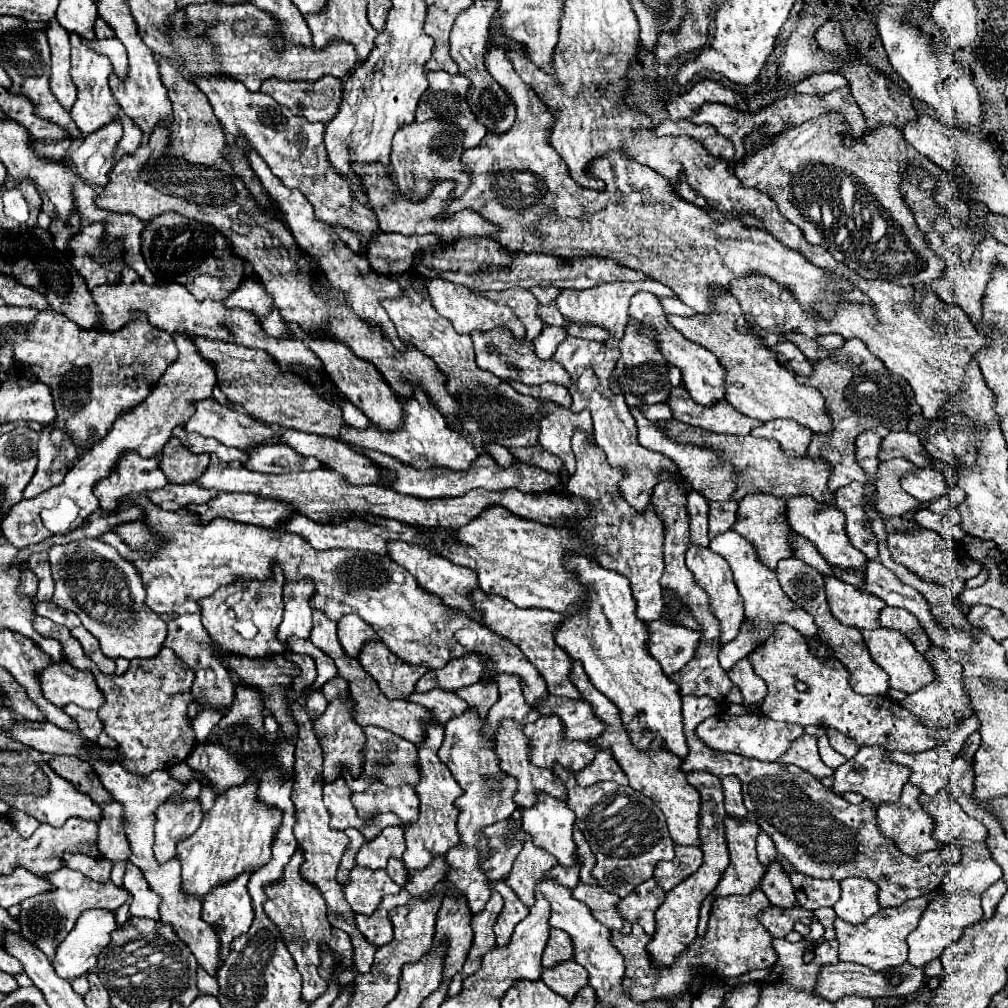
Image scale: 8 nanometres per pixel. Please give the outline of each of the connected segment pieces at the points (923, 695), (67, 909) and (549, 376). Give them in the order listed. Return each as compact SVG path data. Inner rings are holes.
M930 646L930 650L924 654L924 658L930 662L936 678L926 684L924 688L920 688L918 692L914 694L908 694L904 700L902 700L902 706L906 710L910 710L914 716L918 716L926 726L938 726L938 728L946 728L950 724L956 722L956 716L962 716L962 718L968 718L974 710L962 690L962 664L960 662L952 662L946 654L944 648L938 648L938 646Z
M60 868L56 872L44 874L44 878L50 880L50 884L54 884L54 890L50 890L46 894L38 894L34 898L28 898L28 902L22 902L18 924L22 926L22 938L26 938L34 946L38 946L50 960L54 960L54 950L66 938L66 934L74 928L76 918L82 910L88 910L88 908L116 910L128 898L126 890L116 888L112 882L100 884L100 882L94 882L94 880L86 878L84 874L74 872L70 868Z
M494 328L494 330L474 330L472 334L472 342L474 342L474 350L476 350L476 364L482 370L492 372L498 378L514 378L520 380L524 384L544 384L544 382L554 382L554 384L562 384L568 386L570 384L570 374L566 374L566 370L554 362L554 360L540 360L534 354L534 346L530 340L518 342L508 330L502 328ZM490 346L494 346L494 350L490 350Z

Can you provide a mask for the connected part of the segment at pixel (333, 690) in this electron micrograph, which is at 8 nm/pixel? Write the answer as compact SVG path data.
M332 678L330 682L326 682L326 686L322 686L322 692L326 694L326 700L330 702L332 698L336 698L342 690L346 690L348 686L346 686L346 680L344 678Z

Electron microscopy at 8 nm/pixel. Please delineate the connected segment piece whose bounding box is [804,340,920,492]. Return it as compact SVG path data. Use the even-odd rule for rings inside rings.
M846 340L846 344L832 356L816 362L812 376L804 378L804 382L822 392L828 414L832 416L834 430L828 436L814 434L806 452L812 458L826 458L830 462L832 474L828 480L828 488L832 492L854 480L870 480L866 472L858 466L858 462L854 462L854 442L858 434L876 426L906 430L910 416L920 412L920 406L914 402L914 392L910 390L910 384L900 374L886 370L886 366L858 340Z

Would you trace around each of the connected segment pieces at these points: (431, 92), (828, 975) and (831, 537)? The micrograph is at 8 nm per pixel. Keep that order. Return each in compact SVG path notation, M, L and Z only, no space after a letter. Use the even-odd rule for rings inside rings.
M428 70L426 76L428 76L430 86L426 88L426 92L422 94L422 98L420 98L420 102L418 102L416 120L418 120L418 122L424 122L426 118L450 120L450 122L454 122L458 128L462 128L462 130L466 132L466 136L464 136L464 148L474 148L474 146L482 144L482 138L486 136L488 130L486 130L486 126L482 126L482 124L474 118L472 110L470 110L468 104L466 104L466 92L468 92L468 88L470 88L470 80L468 80L466 76L462 76L462 74L452 76L452 74L446 74L446 72L430 72L430 70Z
M840 962L836 966L822 966L822 972L818 976L816 994L824 1000L836 1002L838 998L858 994L866 998L892 998L892 996L908 996L916 992L922 986L924 980L924 966L916 968L910 962L904 962L902 966L892 966L890 970L868 970L868 966L858 966L852 962Z
M782 496L782 498L786 500L786 524L790 526L790 530L808 538L810 542L814 542L814 546L826 558L826 562L832 564L840 572L840 578L850 582L852 586L860 588L862 586L862 568L868 560L862 552L858 552L850 544L848 534L844 530L844 520L846 518L842 518L842 512L834 510L834 506L818 504L810 496ZM842 568L854 568L854 574L842 574Z

